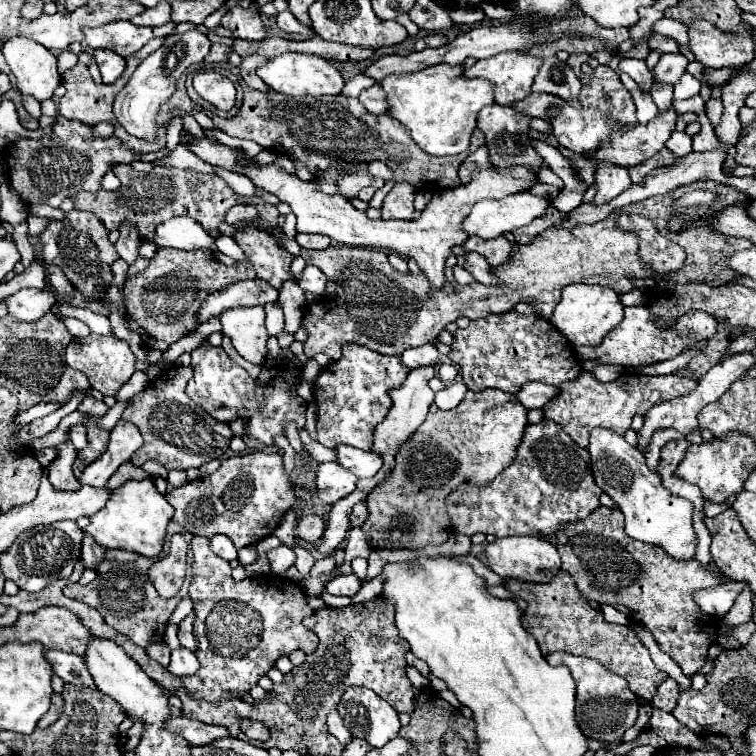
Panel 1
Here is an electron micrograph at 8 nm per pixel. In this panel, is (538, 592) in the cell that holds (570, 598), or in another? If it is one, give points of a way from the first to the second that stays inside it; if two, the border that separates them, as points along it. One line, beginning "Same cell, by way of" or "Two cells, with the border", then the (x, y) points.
Same cell, by way of (565, 594)

